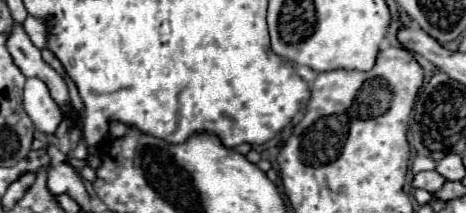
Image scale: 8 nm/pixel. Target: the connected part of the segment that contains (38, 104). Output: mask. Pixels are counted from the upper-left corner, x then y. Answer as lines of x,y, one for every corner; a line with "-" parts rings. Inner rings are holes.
28,78
24,86
24,110
34,122
34,128
44,134
54,134
62,116
52,100
48,86
38,78

